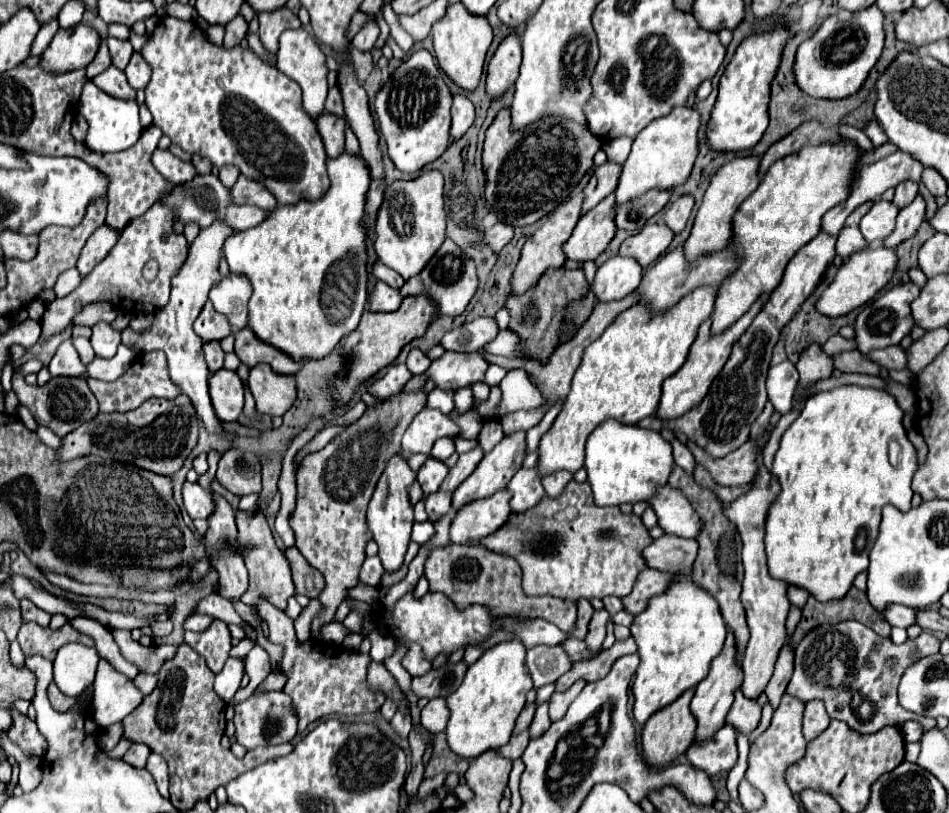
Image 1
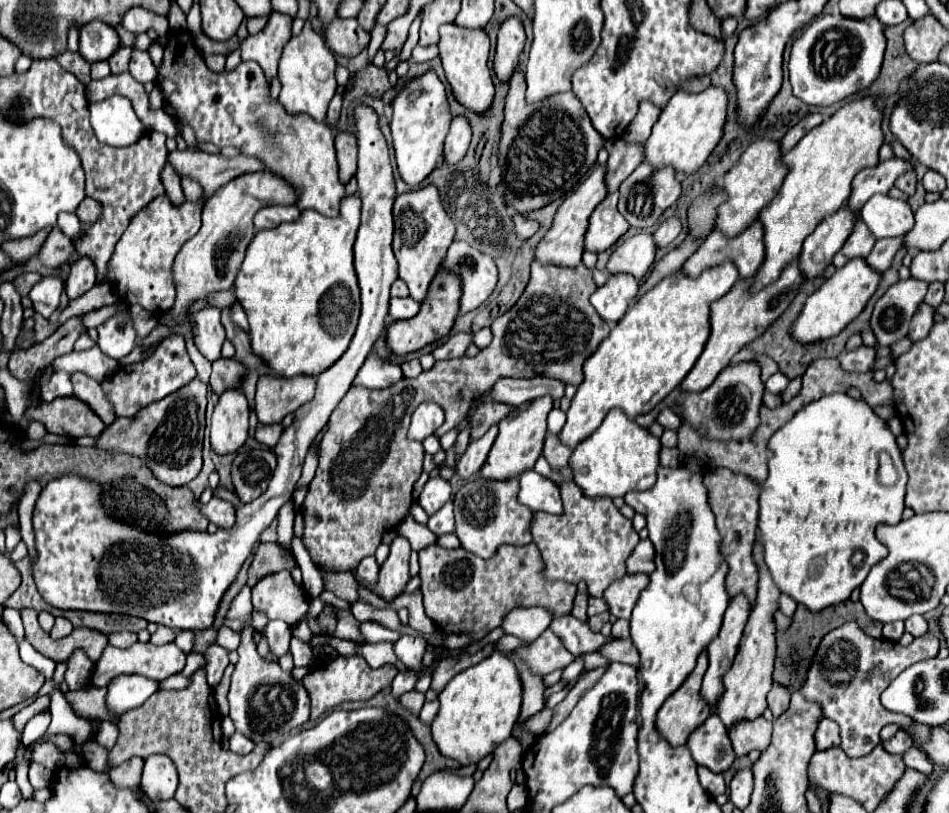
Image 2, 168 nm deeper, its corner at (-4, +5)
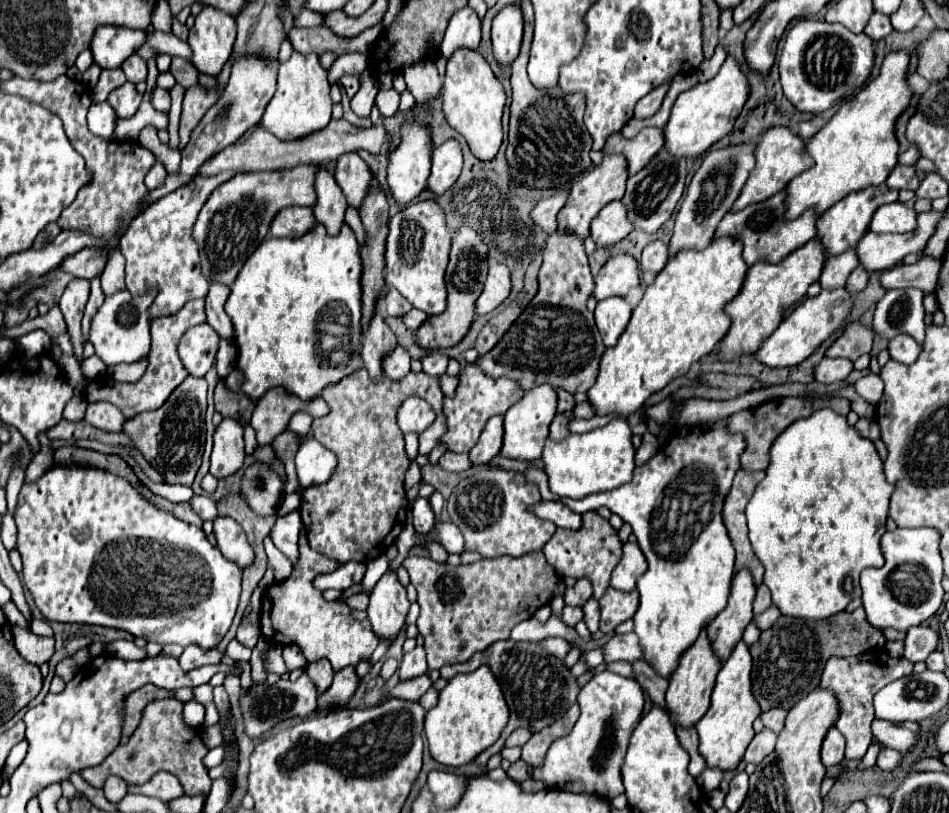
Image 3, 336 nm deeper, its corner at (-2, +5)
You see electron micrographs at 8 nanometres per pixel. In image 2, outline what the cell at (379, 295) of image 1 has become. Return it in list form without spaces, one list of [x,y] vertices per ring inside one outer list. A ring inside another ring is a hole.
[[[401,297],[401,299],[391,299],[391,307],[389,307],[389,315],[399,321],[399,319],[411,319],[413,315],[417,315],[421,309],[421,305],[417,301],[413,301],[411,297]]]

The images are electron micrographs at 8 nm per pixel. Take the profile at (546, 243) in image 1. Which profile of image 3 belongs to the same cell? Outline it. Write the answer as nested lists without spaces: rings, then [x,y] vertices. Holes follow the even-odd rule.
[[[605,155],[601,165],[595,165],[579,175],[579,179],[571,185],[571,195],[567,199],[567,207],[559,213],[559,227],[557,231],[573,231],[579,237],[589,237],[589,225],[599,215],[603,205],[617,201],[625,193],[625,181],[627,181],[627,163],[621,155]]]

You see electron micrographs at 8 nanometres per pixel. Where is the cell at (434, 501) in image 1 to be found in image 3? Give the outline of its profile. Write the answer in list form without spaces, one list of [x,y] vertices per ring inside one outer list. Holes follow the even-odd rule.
[[[439,521],[435,523],[433,527],[433,533],[439,537],[441,545],[449,551],[449,553],[461,553],[465,549],[465,543],[463,543],[463,535],[459,531],[459,527],[455,527],[453,523],[445,523],[445,521]]]

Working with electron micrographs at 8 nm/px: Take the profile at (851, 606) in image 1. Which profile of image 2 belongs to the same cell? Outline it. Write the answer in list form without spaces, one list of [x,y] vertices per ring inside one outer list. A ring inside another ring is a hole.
[[[845,601],[841,605],[833,605],[833,607],[827,607],[827,611],[823,613],[817,613],[817,615],[809,615],[805,611],[805,607],[797,607],[795,615],[793,615],[793,623],[789,625],[787,631],[781,631],[777,633],[777,653],[775,653],[775,667],[773,667],[773,683],[779,683],[783,687],[789,687],[791,693],[799,691],[801,685],[803,685],[803,679],[807,675],[807,667],[811,665],[813,657],[815,657],[815,651],[821,643],[821,639],[825,637],[825,633],[829,633],[831,629],[839,627],[843,621],[855,621],[867,635],[871,635],[873,639],[879,639],[881,637],[881,623],[873,623],[861,603],[853,603],[853,601]]]

